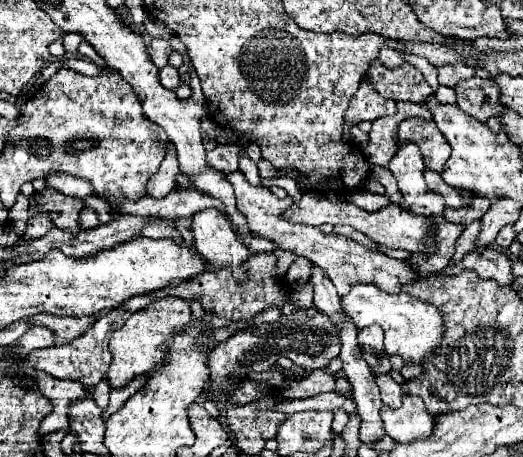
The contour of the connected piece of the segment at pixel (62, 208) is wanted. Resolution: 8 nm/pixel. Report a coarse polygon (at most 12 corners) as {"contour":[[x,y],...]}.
{"contour":[[50,187],[34,191],[28,215],[50,213],[58,229],[82,231],[82,199]]}

